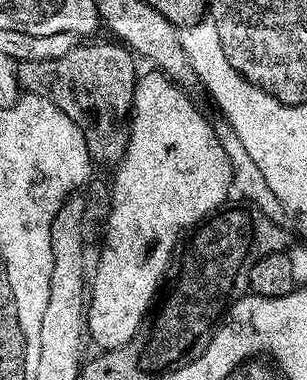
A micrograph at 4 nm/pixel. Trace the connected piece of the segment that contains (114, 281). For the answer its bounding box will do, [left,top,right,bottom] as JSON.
[86,68,234,351]

